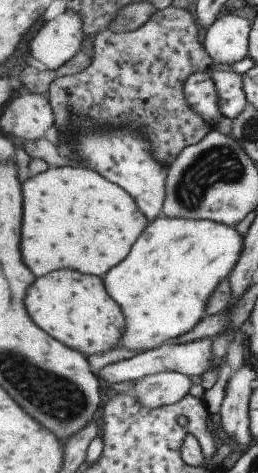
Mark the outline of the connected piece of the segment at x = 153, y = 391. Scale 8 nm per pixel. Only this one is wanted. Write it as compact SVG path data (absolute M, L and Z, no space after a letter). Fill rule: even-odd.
M167 371L138 380L132 394L147 408L157 408L183 400L191 388L193 384L189 376L177 371Z

